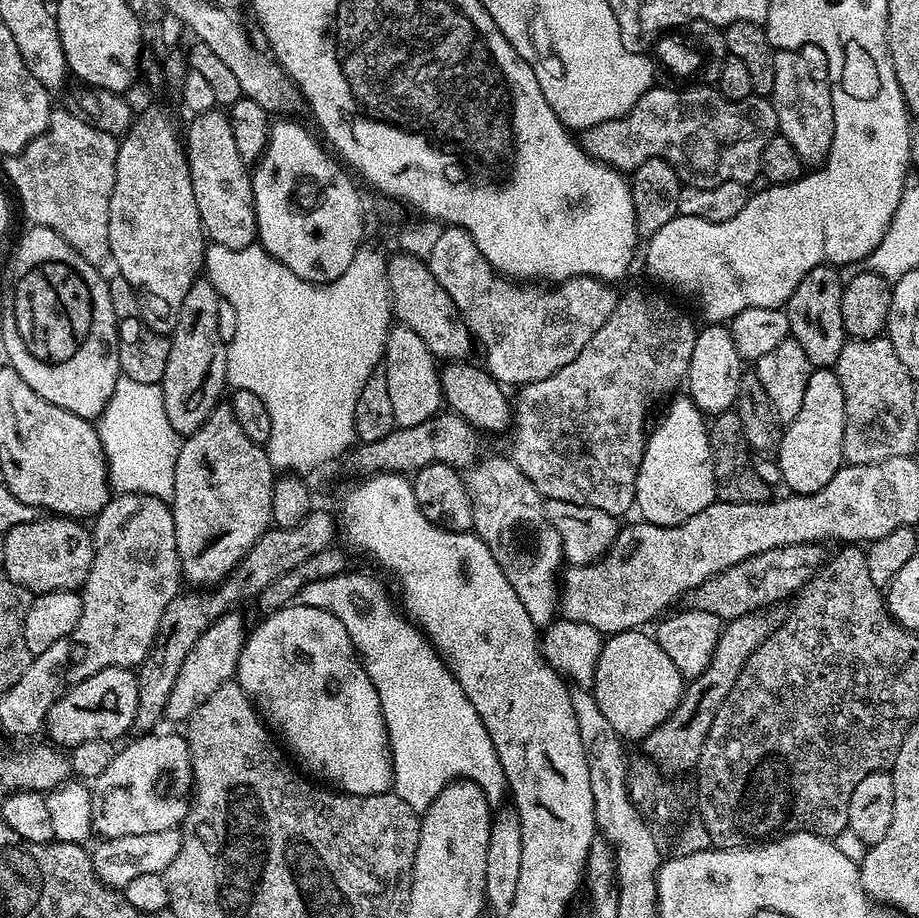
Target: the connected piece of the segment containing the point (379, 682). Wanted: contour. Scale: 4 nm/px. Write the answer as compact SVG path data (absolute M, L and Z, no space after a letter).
M367 575L365 580L352 580L352 584L321 584L319 580L311 581L302 589L298 600L306 606L334 614L338 622L346 626L346 634L350 634L356 654L363 662L370 682L374 682L374 690L378 690L378 702L382 706L384 725L388 731L388 750L392 754L391 791L417 814L423 814L444 788L463 778L474 781L486 794L489 804L499 805L499 800L506 796L504 771L502 762L498 762L494 742L486 726L482 726L482 718L478 718L478 710L474 710L470 698L466 698L462 686L454 674L450 674L428 637L397 605L396 609L388 601L383 586L376 578Z

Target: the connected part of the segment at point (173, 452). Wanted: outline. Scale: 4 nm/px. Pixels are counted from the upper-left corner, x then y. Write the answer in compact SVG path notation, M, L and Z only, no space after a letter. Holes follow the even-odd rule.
M120 375L114 386L114 394L110 398L110 402L105 406L104 413L98 418L98 431L104 447L104 457L108 459L110 484L117 493L138 492L141 496L153 496L165 502L171 501L174 466L178 462L180 450L175 439L172 441L164 437L164 432L166 433L166 402L159 384L150 382L136 384L134 378ZM136 395L144 396L146 403L156 407L156 416L144 416L148 412L148 408L144 404L140 404L136 408Z

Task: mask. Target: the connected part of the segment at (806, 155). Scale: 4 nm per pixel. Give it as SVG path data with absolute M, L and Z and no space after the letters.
M804 44L801 48L781 48L774 58L774 90L770 97L774 106L774 114L776 115L776 126L779 135L786 138L786 142L790 142L790 146L794 146L794 150L798 150L798 158L805 166L819 166L824 163L830 150L830 142L834 142L834 106L832 105L832 91L828 85L828 65L824 62L824 51L813 44Z

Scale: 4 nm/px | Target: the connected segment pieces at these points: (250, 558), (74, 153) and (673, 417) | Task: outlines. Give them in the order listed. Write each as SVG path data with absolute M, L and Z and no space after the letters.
M313 510L306 522L293 528L271 527L263 532L254 542L254 546L230 570L230 574L211 590L188 590L176 596L170 606L166 606L166 614L162 614L162 622L158 626L156 641L146 658L138 665L136 681L138 682L138 714L132 723L133 729L140 734L148 734L159 720L165 719L166 702L170 698L170 690L174 690L174 678L178 678L178 670L182 670L182 662L186 662L186 654L198 642L198 638L211 624L227 612L239 609L243 600L255 601L266 586L282 577L287 571L301 565L306 559L319 551L333 547L332 540L338 536L338 520L328 512Z
M67 110L53 111L48 128L21 150L17 156L7 157L2 167L7 176L7 183L16 187L20 195L20 204L26 215L32 219L33 225L54 230L102 278L112 280L120 275L118 262L114 259L114 250L110 250L110 194L114 194L114 174L116 173L116 159L120 149L117 137L106 134L94 126L90 126L82 118Z
M681 398L669 406L668 413L660 420L660 425L647 433L645 454L641 468L637 472L635 511L640 511L641 521L669 528L694 518L694 514L706 510L706 506L717 503L717 500L712 447L708 441L706 417L694 406L692 400Z

